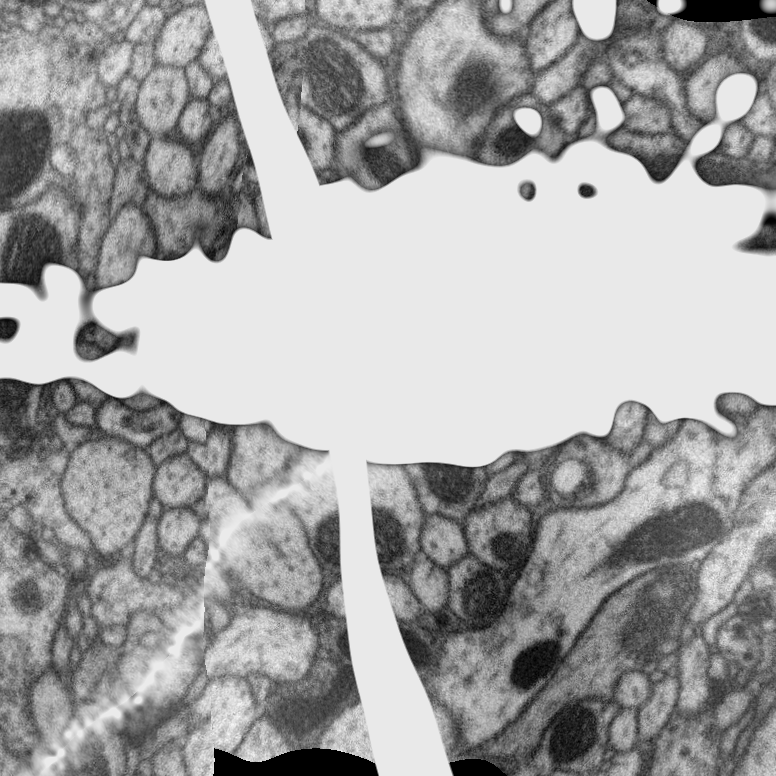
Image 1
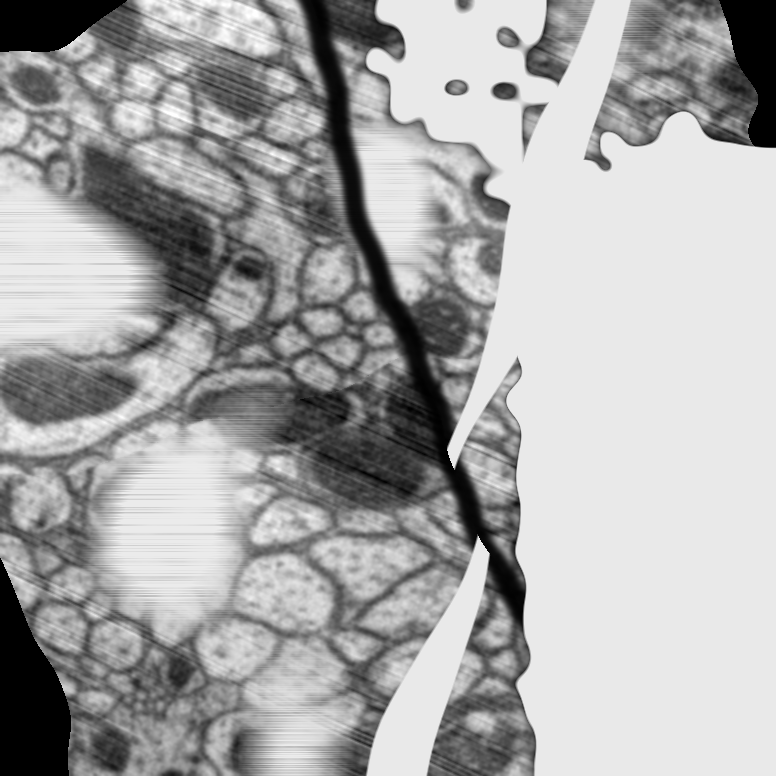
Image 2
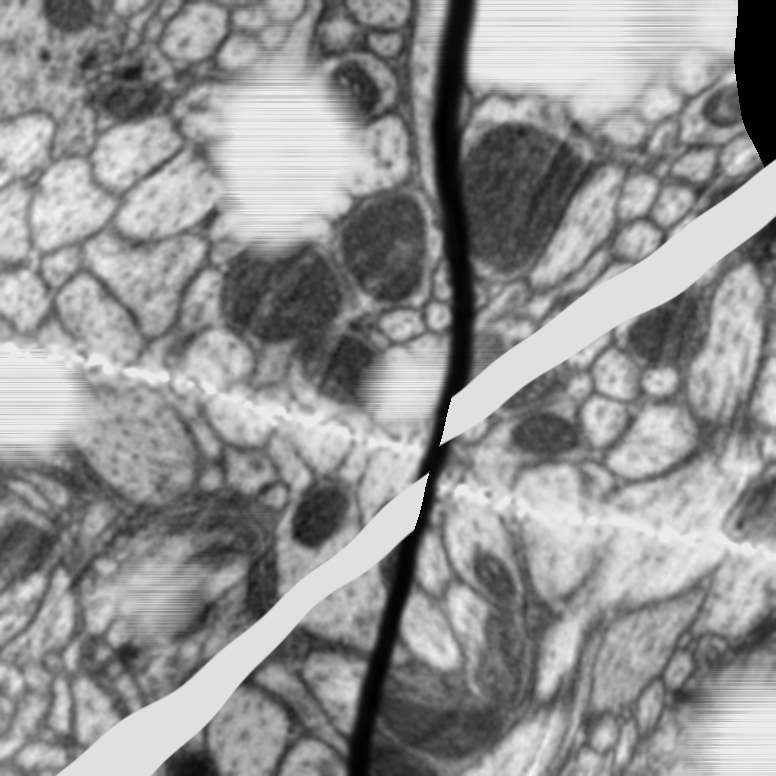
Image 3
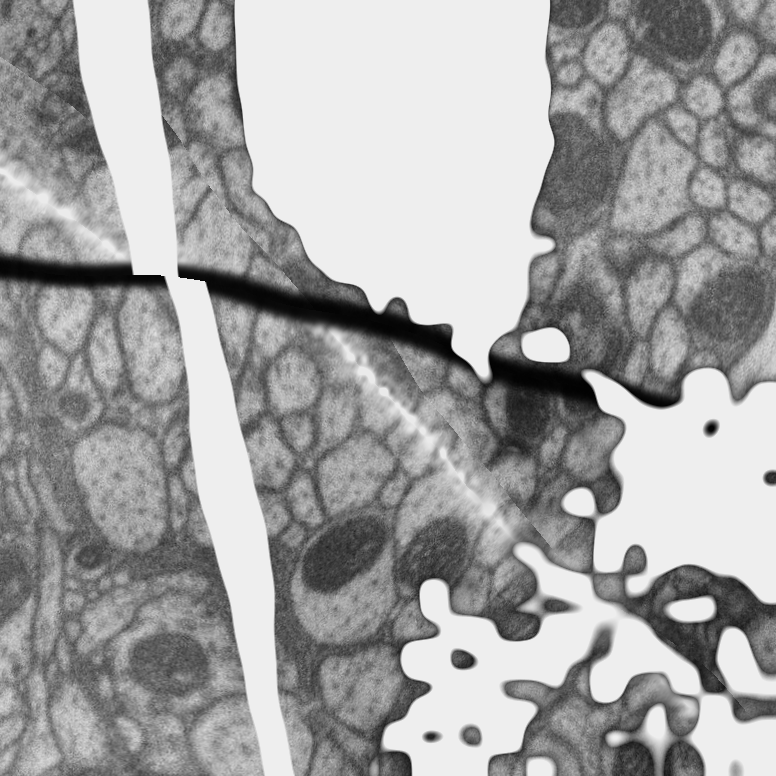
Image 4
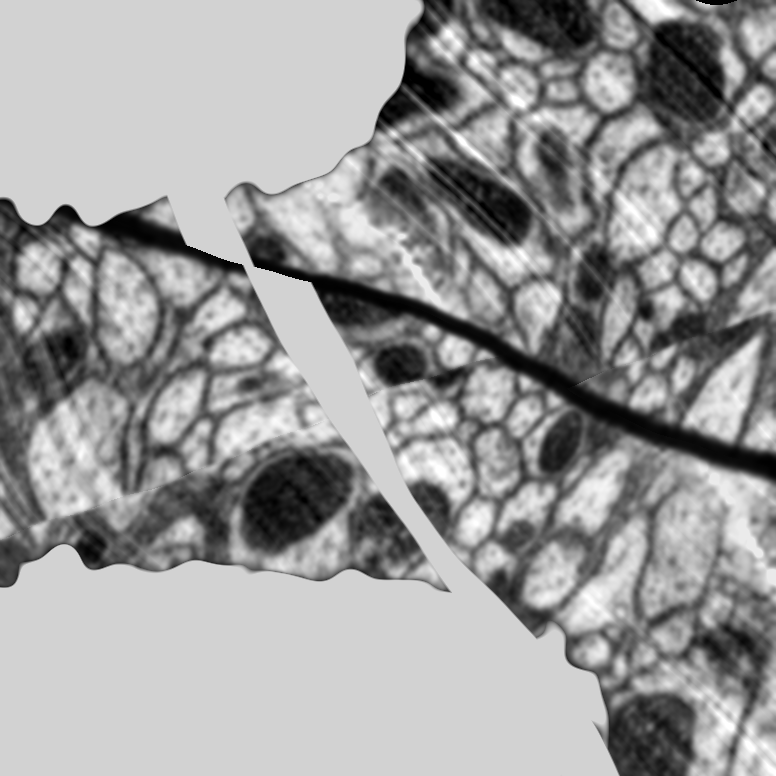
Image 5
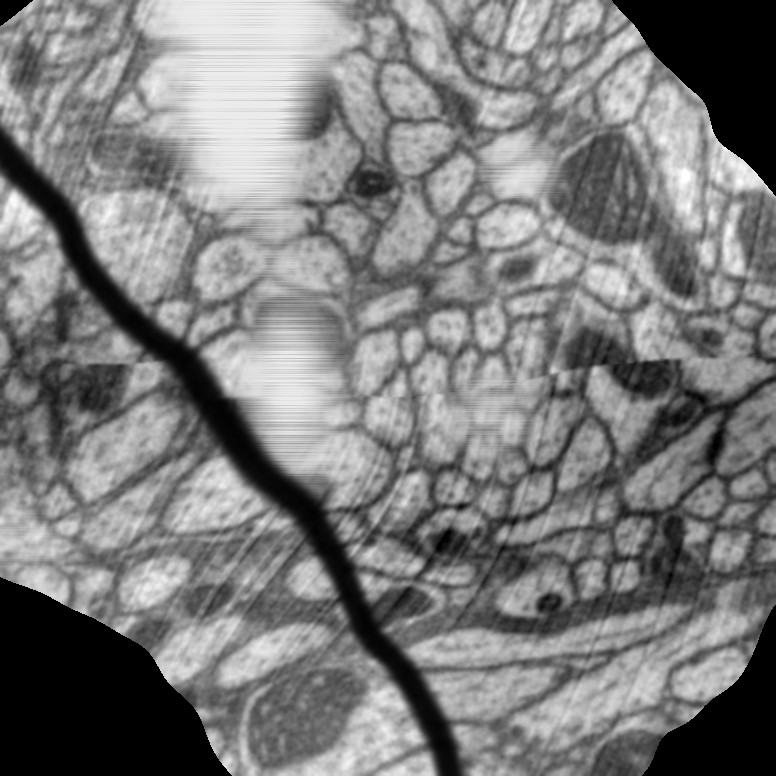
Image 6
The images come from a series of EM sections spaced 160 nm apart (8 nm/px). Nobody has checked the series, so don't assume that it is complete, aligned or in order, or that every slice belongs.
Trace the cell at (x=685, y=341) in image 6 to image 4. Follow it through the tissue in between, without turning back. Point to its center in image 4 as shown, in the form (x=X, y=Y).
(x=645, y=88)

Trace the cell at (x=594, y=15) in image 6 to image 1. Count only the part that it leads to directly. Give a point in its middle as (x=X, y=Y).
(x=182, y=37)

